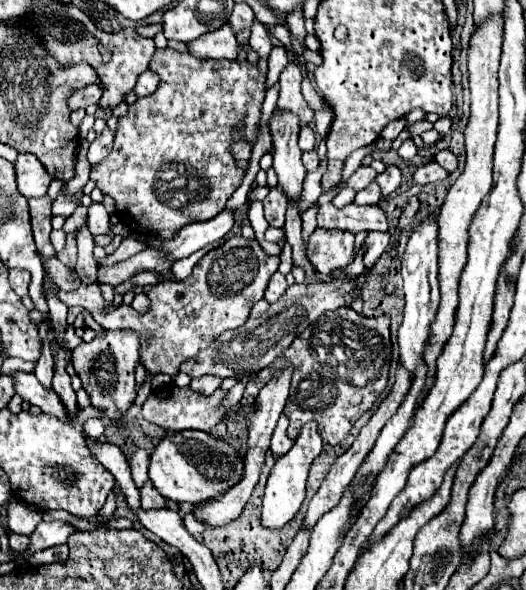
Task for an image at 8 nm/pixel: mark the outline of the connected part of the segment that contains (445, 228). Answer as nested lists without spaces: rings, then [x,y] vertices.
[[[490,18],[482,28],[476,28],[470,42],[468,52],[468,72],[470,72],[470,96],[472,96],[472,116],[468,122],[468,128],[464,132],[466,136],[466,168],[460,174],[460,178],[450,188],[442,208],[440,208],[440,306],[436,312],[436,320],[430,326],[432,340],[428,342],[428,348],[424,352],[424,360],[430,368],[428,372],[428,388],[434,384],[434,370],[436,370],[436,358],[442,352],[444,342],[452,334],[454,326],[454,314],[458,306],[458,278],[466,264],[466,240],[468,240],[468,224],[472,220],[472,214],[480,206],[482,198],[492,188],[492,150],[496,142],[498,132],[498,84],[496,84],[496,72],[500,62],[500,46],[502,46],[502,20]]]

